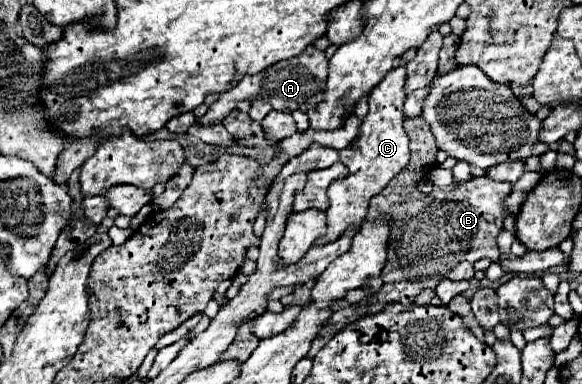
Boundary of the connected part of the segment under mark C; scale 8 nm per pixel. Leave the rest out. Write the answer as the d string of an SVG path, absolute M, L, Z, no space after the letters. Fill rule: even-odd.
M394 67L368 95L368 115L364 117L360 131L352 143L340 151L340 161L348 165L350 173L344 179L332 183L326 191L328 209L326 209L326 235L318 237L314 243L324 245L340 237L350 225L360 225L368 213L370 199L388 185L388 181L408 165L408 135L402 129L402 103L406 99L406 67Z

